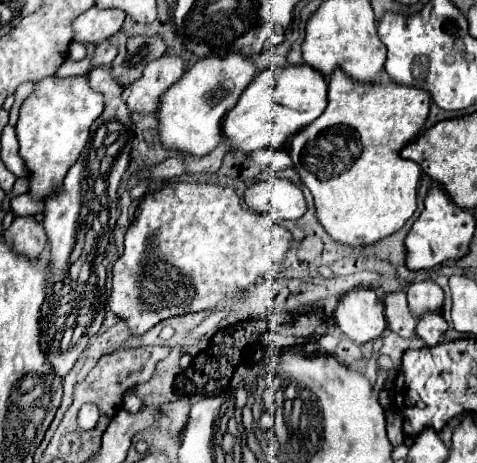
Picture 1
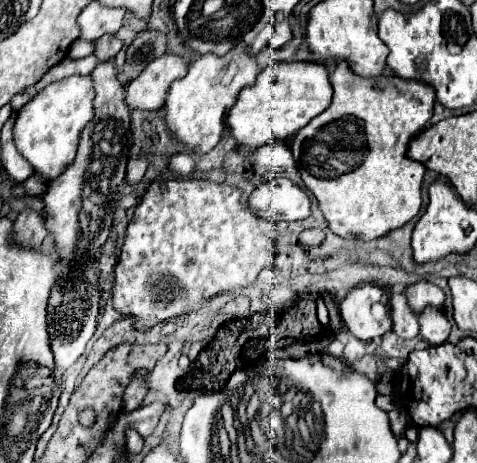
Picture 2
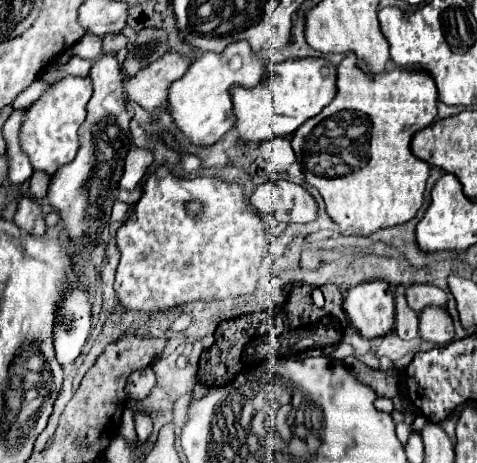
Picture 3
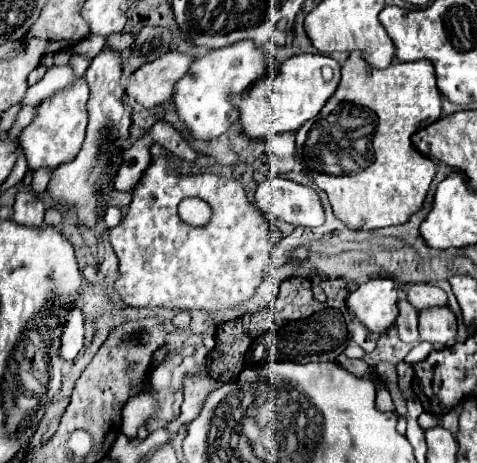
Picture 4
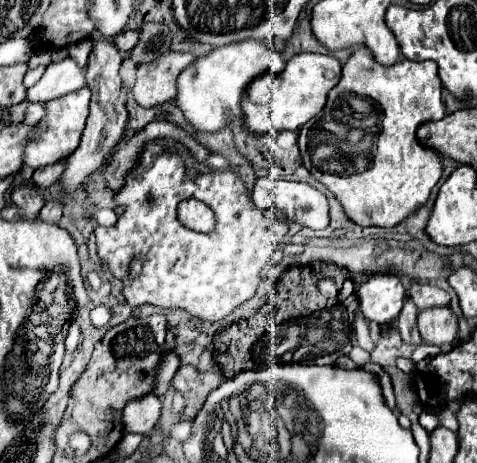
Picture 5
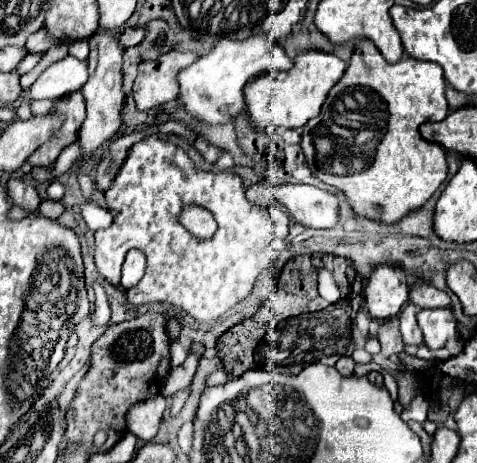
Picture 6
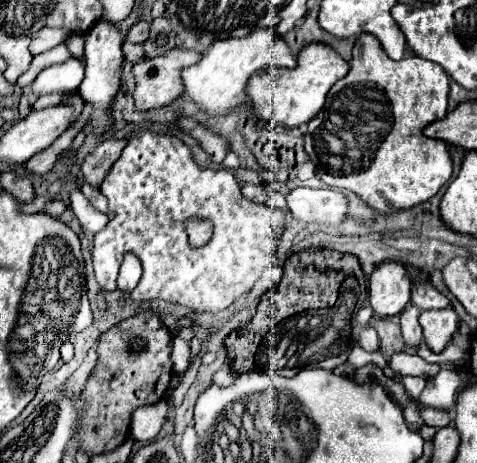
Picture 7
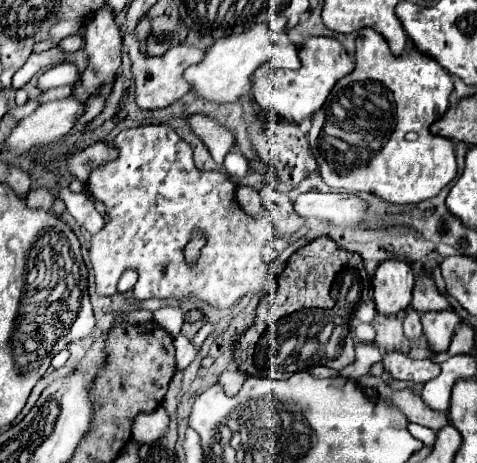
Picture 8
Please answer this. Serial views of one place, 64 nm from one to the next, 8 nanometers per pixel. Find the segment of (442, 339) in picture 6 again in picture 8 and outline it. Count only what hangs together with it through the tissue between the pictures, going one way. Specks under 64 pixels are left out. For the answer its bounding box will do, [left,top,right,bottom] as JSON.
[422,310,460,352]

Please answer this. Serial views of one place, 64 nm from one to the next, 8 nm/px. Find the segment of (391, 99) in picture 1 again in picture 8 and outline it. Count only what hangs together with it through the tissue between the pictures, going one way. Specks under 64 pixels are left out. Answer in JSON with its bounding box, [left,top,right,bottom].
[308,28,456,204]

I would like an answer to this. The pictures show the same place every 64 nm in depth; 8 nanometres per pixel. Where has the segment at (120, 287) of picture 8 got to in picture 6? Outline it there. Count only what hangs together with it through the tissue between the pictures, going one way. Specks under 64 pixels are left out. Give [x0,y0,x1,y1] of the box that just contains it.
[120,250,144,290]

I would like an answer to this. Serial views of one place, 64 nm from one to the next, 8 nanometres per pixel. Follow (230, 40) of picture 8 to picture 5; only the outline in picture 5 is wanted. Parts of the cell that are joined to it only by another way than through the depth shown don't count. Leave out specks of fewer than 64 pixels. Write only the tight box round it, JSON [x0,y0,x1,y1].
[176,40,286,132]

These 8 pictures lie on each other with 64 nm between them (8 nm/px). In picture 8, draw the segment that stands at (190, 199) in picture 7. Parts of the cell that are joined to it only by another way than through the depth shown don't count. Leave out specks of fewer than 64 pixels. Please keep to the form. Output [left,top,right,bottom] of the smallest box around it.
[86,126,276,308]

